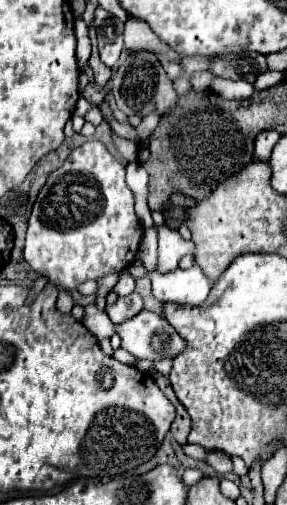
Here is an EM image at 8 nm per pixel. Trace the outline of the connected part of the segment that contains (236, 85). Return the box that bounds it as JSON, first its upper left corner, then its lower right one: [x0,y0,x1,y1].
[212,77,256,101]

